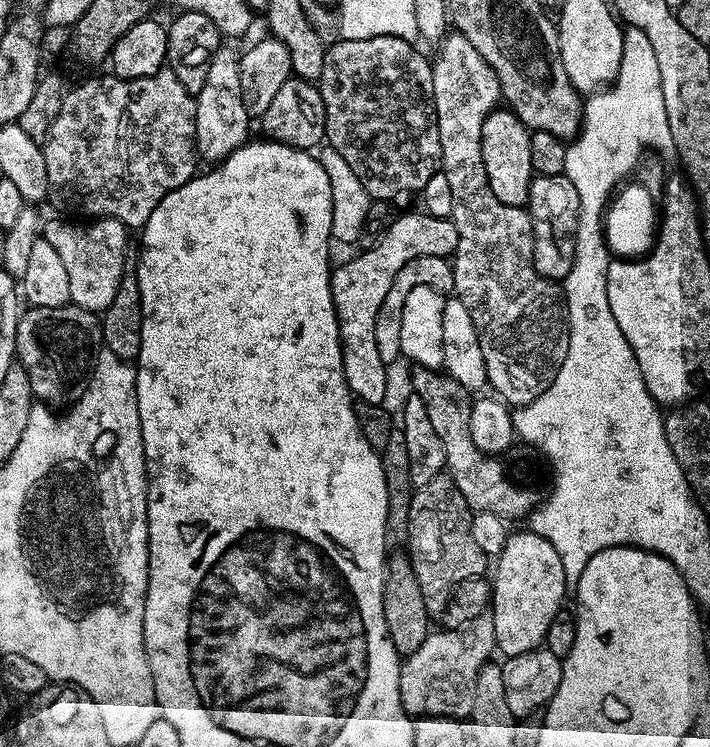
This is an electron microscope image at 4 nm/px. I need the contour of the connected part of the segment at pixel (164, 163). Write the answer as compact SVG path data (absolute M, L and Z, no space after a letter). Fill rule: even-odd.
M171 70L133 80L111 74L96 76L65 91L62 110L42 147L51 195L66 211L77 212L80 218L120 220L129 229L140 230L166 194L197 175L196 102Z

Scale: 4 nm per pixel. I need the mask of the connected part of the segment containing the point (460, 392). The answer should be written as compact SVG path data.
M412 368L411 391L426 406L426 414L430 414L430 423L442 442L444 451L444 467L447 475L462 490L462 498L466 498L472 512L489 512L505 518L511 516L527 517L537 507L533 500L520 500L520 492L512 492L512 496L500 496L500 488L504 488L504 478L495 474L482 476L474 475L474 438L470 438L470 414L472 413L473 397L467 388L464 388L453 376L440 370L431 368Z

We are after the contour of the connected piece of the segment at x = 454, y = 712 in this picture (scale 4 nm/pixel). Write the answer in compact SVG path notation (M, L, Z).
M485 614L474 618L465 628L429 631L426 642L414 650L414 654L403 657L400 666L400 701L405 712L413 718L421 716L451 716L468 718L474 706L474 682L478 680L478 670L489 663L491 652L497 651L494 622L491 615Z

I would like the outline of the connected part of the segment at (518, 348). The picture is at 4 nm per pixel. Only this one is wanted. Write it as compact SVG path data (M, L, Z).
M449 31L438 49L440 49L440 53L437 54L436 60L434 56L431 61L432 77L434 78L434 110L438 114L438 138L442 142L440 162L442 170L446 174L446 182L450 182L450 194L454 194L454 210L450 218L458 230L458 246L454 253L454 259L451 261L452 273L454 274L454 296L455 299L462 302L462 306L466 306L466 310L470 310L470 318L474 318L474 326L478 330L478 342L482 342L482 358L486 362L486 374L488 375L488 384L491 391L509 406L523 406L534 402L558 378L558 370L564 363L568 353L566 301L561 285L555 280L548 280L542 274L538 274L538 270L534 266L532 219L529 218L527 211L524 208L506 206L506 202L498 202L498 198L494 198L494 190L490 190L488 185L486 166L482 162L482 122L486 122L488 115L496 111L502 100L500 83L494 74L494 70L486 62L486 58L482 58L482 54L478 54L478 50L474 50L470 38L466 38L461 32Z

